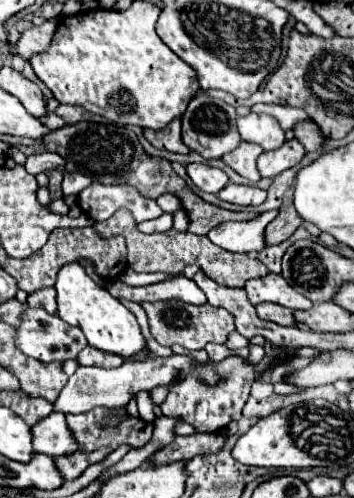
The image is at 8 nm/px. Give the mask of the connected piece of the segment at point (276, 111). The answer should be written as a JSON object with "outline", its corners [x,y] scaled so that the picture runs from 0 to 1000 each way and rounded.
{"outline":[[[732,207],[732,211],[715,211],[709,215],[715,227],[754,227],[766,235],[777,235],[799,259],[828,259],[833,247],[845,243],[862,243],[873,239],[862,223],[836,215],[822,215],[814,211],[771,211],[771,207]]]}

